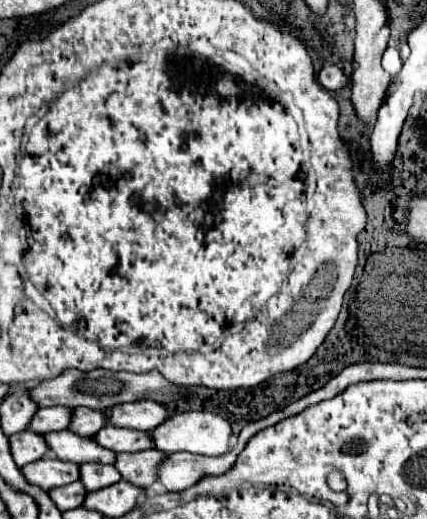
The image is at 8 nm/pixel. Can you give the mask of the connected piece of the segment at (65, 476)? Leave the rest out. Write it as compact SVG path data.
M42 457L34 463L28 463L20 471L28 483L38 485L44 491L50 491L60 485L68 485L72 481L78 481L80 477L76 463L64 463L52 457Z

